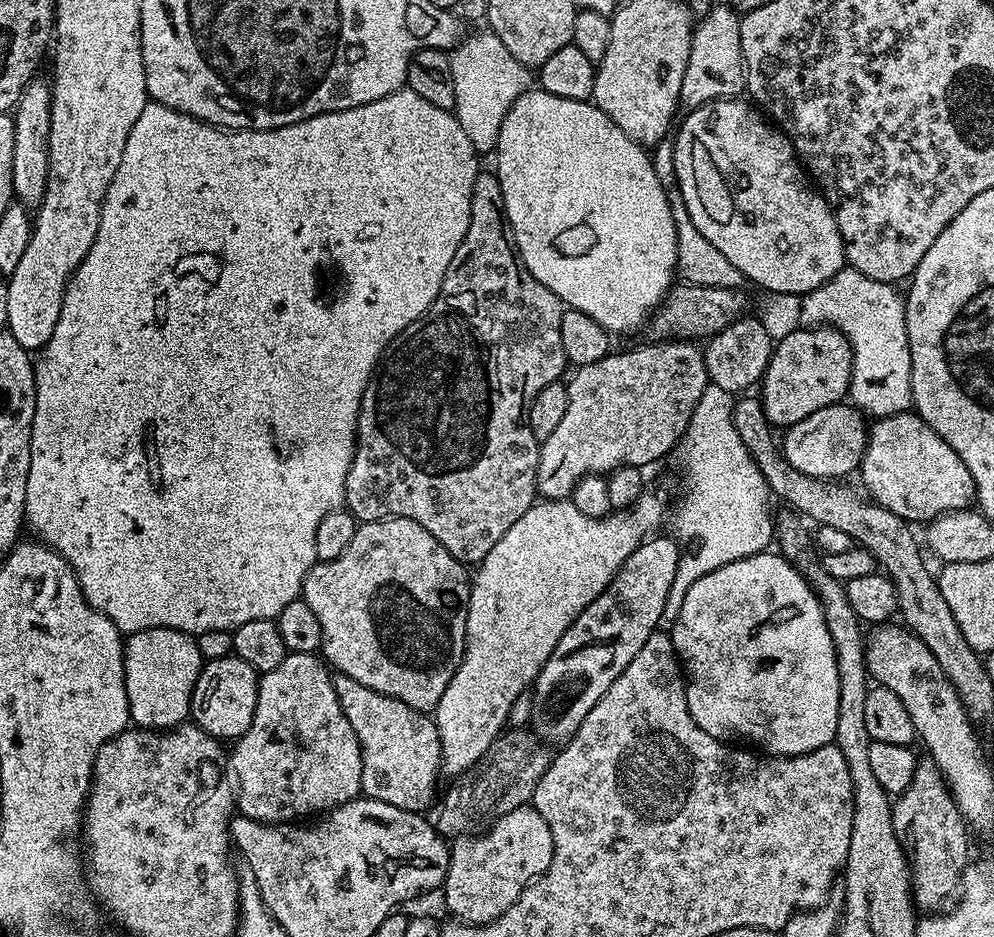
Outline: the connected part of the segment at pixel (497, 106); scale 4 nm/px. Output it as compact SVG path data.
M483 30L465 35L464 39L451 49L450 59L454 74L454 115L466 130L466 138L474 142L477 154L495 153L498 134L502 130L502 118L514 106L514 102L530 87L530 70L506 46L502 46L502 38L498 38L491 30Z

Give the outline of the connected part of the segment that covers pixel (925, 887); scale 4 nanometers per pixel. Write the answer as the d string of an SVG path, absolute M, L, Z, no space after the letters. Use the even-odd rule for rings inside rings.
M931 758L921 759L914 770L914 782L895 797L892 821L898 842L904 848L912 870L914 903L920 910L940 910L948 899L961 891L963 868L969 864L968 832L970 825L962 818L944 781L944 775Z

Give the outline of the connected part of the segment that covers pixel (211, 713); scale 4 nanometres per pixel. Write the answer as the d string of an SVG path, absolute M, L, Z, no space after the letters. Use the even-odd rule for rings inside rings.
M235 654L207 661L194 686L191 723L221 742L235 741L242 734L246 734L246 730L250 730L250 722L254 722L254 706L258 702L259 685L260 676L254 666L250 666L250 662L242 662L242 658Z

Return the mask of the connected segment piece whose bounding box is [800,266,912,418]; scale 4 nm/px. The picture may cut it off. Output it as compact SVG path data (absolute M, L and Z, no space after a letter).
M850 266L800 297L801 325L837 328L852 347L850 400L872 418L893 416L912 408L910 338L906 334L905 297L895 283L866 278Z

